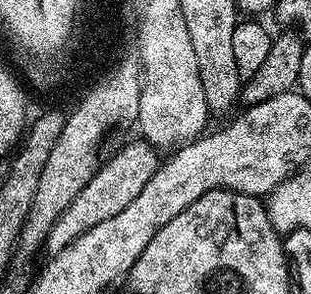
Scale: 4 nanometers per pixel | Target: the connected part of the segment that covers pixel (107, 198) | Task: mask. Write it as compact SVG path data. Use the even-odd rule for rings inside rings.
M135 139L129 145L118 150L108 162L105 160L93 175L82 191L78 191L73 201L64 211L46 235L43 243L43 252L53 255L60 251L66 251L78 235L90 231L90 227L97 226L105 219L111 219L113 215L119 215L134 198L142 192L142 187L150 183L150 179L160 170L162 164L161 154L143 139Z

